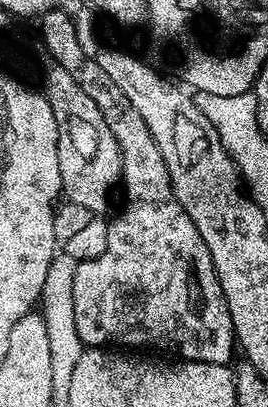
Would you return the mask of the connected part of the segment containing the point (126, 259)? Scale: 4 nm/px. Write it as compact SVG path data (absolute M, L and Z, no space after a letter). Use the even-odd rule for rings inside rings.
M125 108L117 119L112 119L111 125L121 149L121 186L125 190L125 207L113 223L108 223L105 251L94 258L78 261L75 268L75 328L82 347L136 348L141 352L166 350L169 353L166 355L187 362L229 366L233 350L235 354L231 312L211 252L199 234L199 228L175 196L163 152L159 152L155 136L151 136L147 124L143 124L143 116L132 108Z

